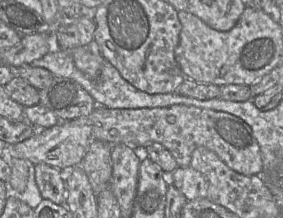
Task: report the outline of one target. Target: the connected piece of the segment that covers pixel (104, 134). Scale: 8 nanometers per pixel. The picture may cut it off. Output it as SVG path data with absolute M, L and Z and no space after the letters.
M184 104L138 109L109 109L96 106L87 118L92 127L93 140L110 145L126 144L133 149L157 142L171 152L179 167L189 167L193 151L198 147L205 147L213 151L229 168L240 174L246 176L261 175L263 171L261 149L251 127L241 118L224 111Z

